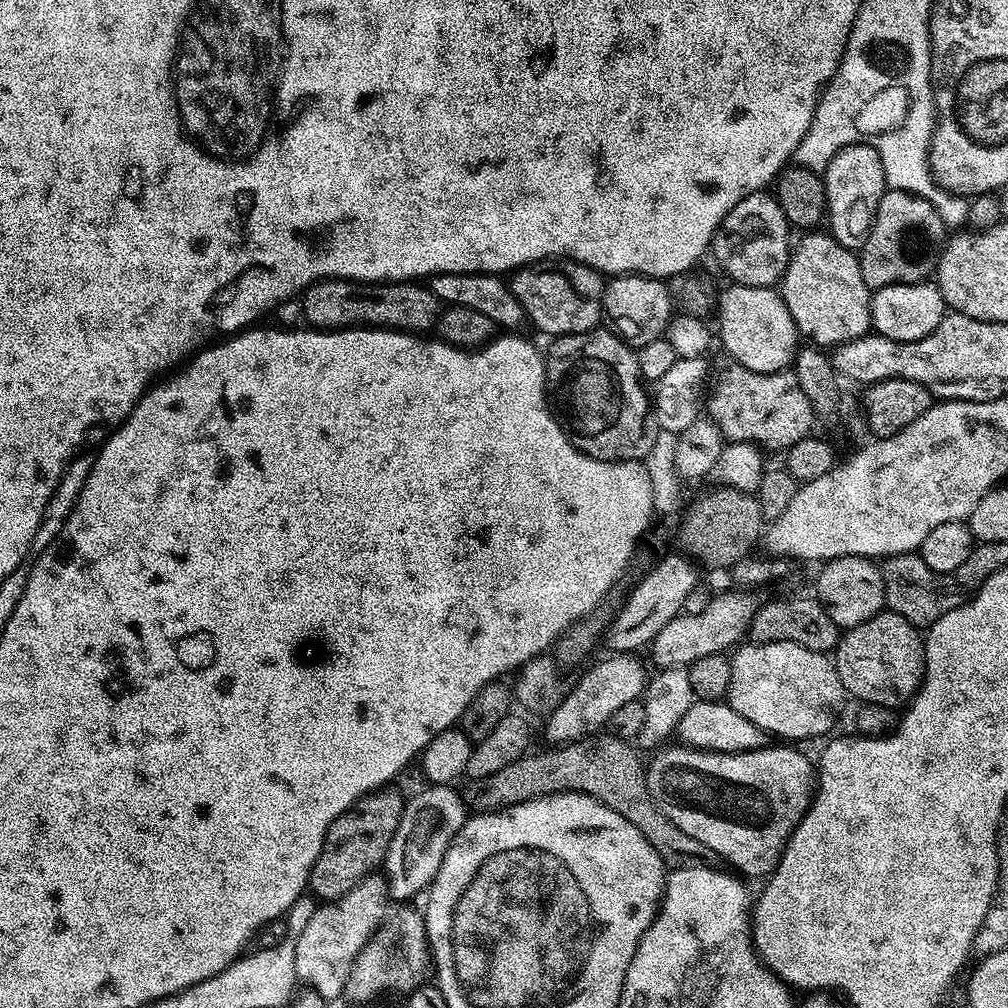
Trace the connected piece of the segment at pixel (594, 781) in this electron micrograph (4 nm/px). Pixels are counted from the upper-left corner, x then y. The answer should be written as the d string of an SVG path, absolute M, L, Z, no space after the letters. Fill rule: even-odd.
M593 734L591 736L583 736L581 740L570 740L559 746L548 746L545 752L536 752L537 750L529 751L528 755L518 758L518 762L510 762L510 766L505 766L503 770L497 770L496 773L490 774L486 778L478 778L471 781L467 786L468 789L463 789L462 795L469 809L475 810L477 813L496 812L499 808L513 808L515 804L521 804L527 800L533 800L539 796L552 796L556 792L581 792L590 798L594 798L598 802L602 802L606 806L610 806L610 810L614 810L614 814L622 814L622 818L626 818L626 822L630 822L630 826L634 826L642 834L642 838L646 838L646 842L650 842L650 846L654 846L657 854L663 858L665 865L669 869L673 868L720 868L722 861L718 854L714 854L714 850L710 850L710 846L705 846L703 842L698 842L698 838L690 838L690 834L686 834L686 830L678 830L678 826L674 826L674 822L670 822L670 818L666 818L666 814L662 814L662 810L657 804L652 801L652 797L648 794L648 777L646 775L646 764L642 759L641 753L626 740L619 740L617 736L611 734Z

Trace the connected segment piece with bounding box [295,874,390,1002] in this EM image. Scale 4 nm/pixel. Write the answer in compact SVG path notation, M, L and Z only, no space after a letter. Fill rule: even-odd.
M380 874L365 876L335 902L321 903L314 918L306 922L306 930L295 937L297 977L303 983L305 980L308 983L305 985L323 1000L335 1001L335 996L344 992L348 974L362 946L389 915L388 904L388 881Z

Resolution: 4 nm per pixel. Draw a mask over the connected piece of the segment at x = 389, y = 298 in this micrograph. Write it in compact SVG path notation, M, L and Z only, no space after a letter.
M318 280L305 288L304 324L316 330L387 328L394 332L428 334L437 327L442 305L431 287L420 282L366 284L359 280Z

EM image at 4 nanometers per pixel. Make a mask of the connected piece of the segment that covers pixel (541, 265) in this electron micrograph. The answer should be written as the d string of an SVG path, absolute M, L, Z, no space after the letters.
M563 258L526 264L510 276L512 293L524 308L525 317L531 323L533 320L548 338L593 331L602 320L605 283L605 277L595 268Z

